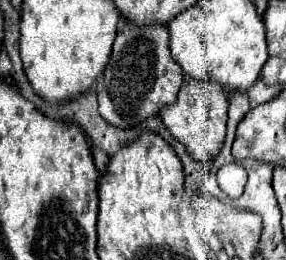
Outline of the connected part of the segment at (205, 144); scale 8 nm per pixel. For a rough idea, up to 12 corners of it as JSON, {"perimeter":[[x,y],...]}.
{"perimeter":[[186,76],[160,118],[196,160],[226,134],[226,92]]}

